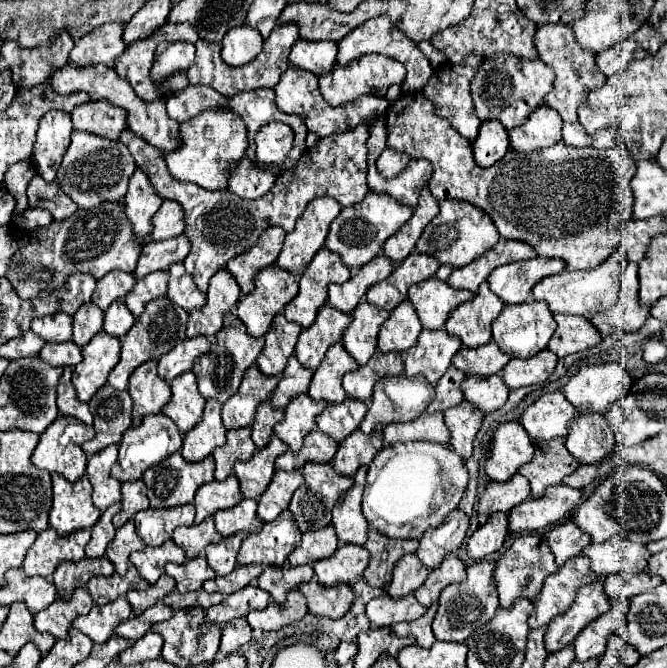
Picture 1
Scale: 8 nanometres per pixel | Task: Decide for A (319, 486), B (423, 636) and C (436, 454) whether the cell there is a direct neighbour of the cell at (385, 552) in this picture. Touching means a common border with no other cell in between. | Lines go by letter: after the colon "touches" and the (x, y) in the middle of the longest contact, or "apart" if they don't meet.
A: apart
B: apart
C: touches (393, 537)

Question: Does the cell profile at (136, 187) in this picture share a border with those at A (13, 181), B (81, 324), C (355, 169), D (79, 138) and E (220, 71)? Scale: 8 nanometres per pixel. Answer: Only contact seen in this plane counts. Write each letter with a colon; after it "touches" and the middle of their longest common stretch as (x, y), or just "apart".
A: apart
B: apart
C: touches (150, 182)
D: touches (128, 184)
E: apart

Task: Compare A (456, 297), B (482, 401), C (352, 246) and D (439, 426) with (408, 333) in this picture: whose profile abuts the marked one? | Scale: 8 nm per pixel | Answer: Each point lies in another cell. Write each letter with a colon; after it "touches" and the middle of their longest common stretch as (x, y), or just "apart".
A: touches (416, 312)
B: apart
C: apart
D: apart

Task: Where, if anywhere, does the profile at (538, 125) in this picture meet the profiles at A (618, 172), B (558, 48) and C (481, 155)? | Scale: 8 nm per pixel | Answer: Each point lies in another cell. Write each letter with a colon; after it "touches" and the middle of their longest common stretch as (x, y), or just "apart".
A: touches (535, 150)
B: touches (554, 110)
C: touches (509, 138)

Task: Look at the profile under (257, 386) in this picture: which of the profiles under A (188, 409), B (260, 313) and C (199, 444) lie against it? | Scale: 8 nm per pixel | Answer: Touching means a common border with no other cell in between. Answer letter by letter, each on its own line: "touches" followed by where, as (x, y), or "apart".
A: apart
B: apart
C: touches (221, 418)

